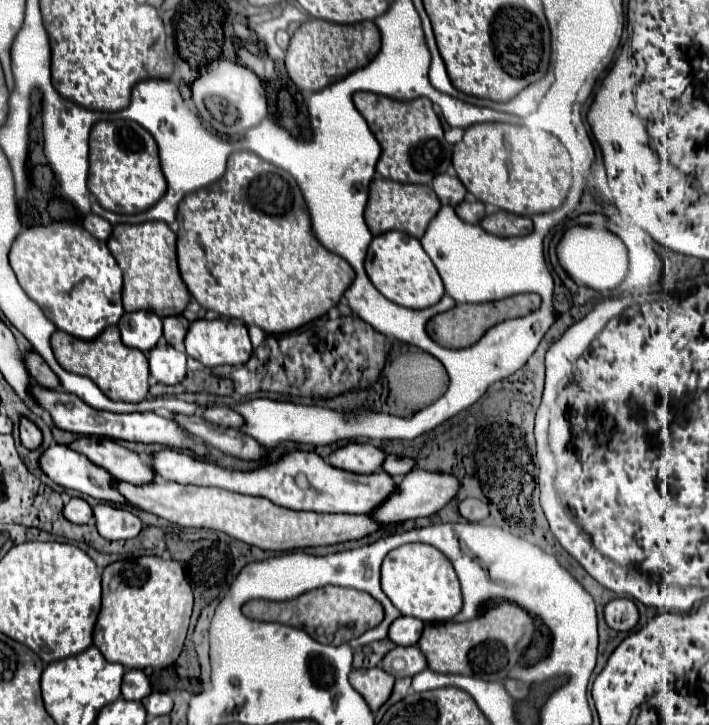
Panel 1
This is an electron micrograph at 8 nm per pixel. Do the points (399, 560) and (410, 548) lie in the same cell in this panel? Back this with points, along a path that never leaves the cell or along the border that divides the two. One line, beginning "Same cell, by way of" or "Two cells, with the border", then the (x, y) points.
Same cell, by way of (403, 554)

